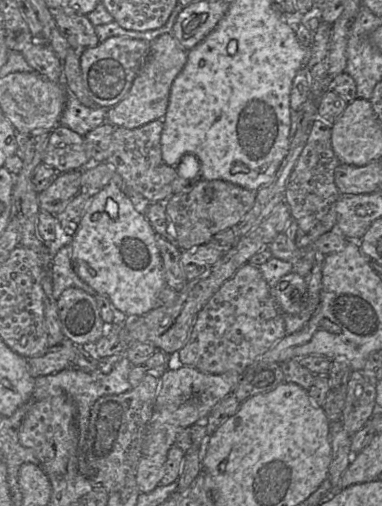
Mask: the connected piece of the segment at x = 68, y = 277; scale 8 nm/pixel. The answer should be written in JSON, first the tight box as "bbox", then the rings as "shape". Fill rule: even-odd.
{"bbox":[51,244,96,300],"shape":[[[70,244],[61,247],[53,256],[51,262],[52,293],[57,300],[62,292],[70,287],[82,289],[92,297],[96,292],[76,274],[71,261]]]}

